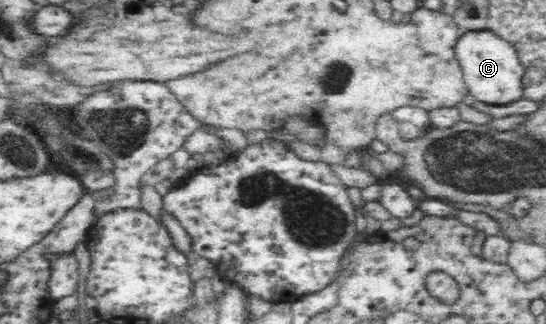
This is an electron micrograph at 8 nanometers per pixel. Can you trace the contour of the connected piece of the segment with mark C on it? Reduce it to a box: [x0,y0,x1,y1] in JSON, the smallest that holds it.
[456,30,526,106]

